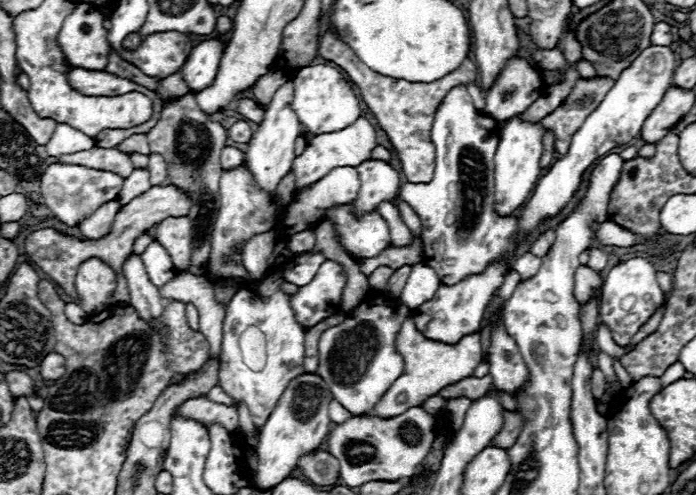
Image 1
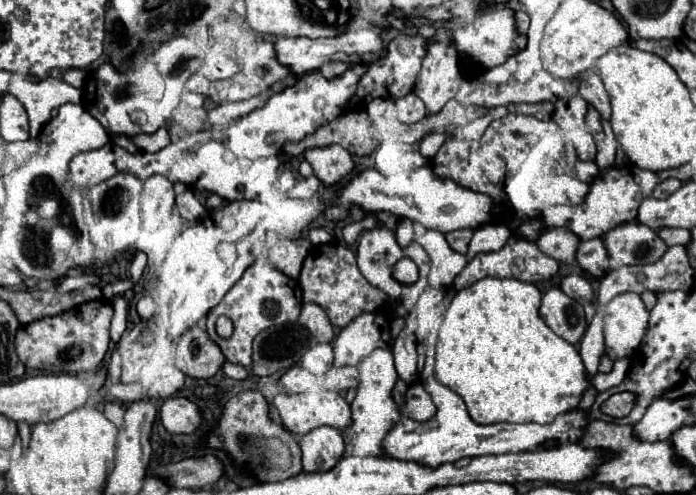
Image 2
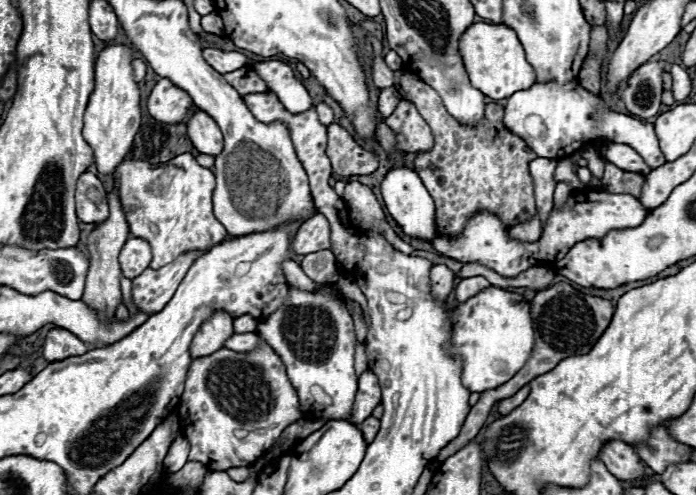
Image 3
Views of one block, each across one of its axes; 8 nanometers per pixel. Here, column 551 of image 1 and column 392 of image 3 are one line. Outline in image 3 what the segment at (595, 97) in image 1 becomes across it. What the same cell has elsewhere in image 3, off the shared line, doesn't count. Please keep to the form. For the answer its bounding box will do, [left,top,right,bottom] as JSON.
[386,100,434,152]

